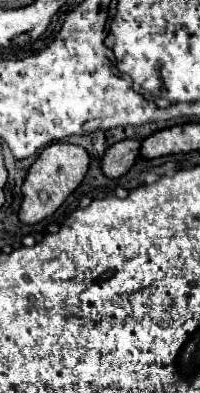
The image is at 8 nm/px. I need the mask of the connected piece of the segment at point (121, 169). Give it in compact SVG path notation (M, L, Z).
M125 139L111 145L101 161L103 173L111 179L125 175L139 159L139 149L141 149L141 141L137 139Z

